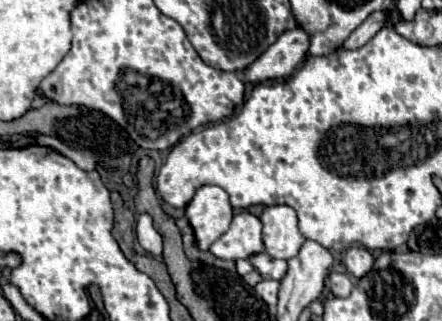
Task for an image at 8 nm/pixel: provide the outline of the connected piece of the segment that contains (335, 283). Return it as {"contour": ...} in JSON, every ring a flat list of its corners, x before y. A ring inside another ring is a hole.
{"contour":[[333,272,333,274,329,276,329,290,331,290,335,296,339,296,339,298,349,296,351,288,353,288,353,284,351,284,351,280,349,280,347,274]]}

